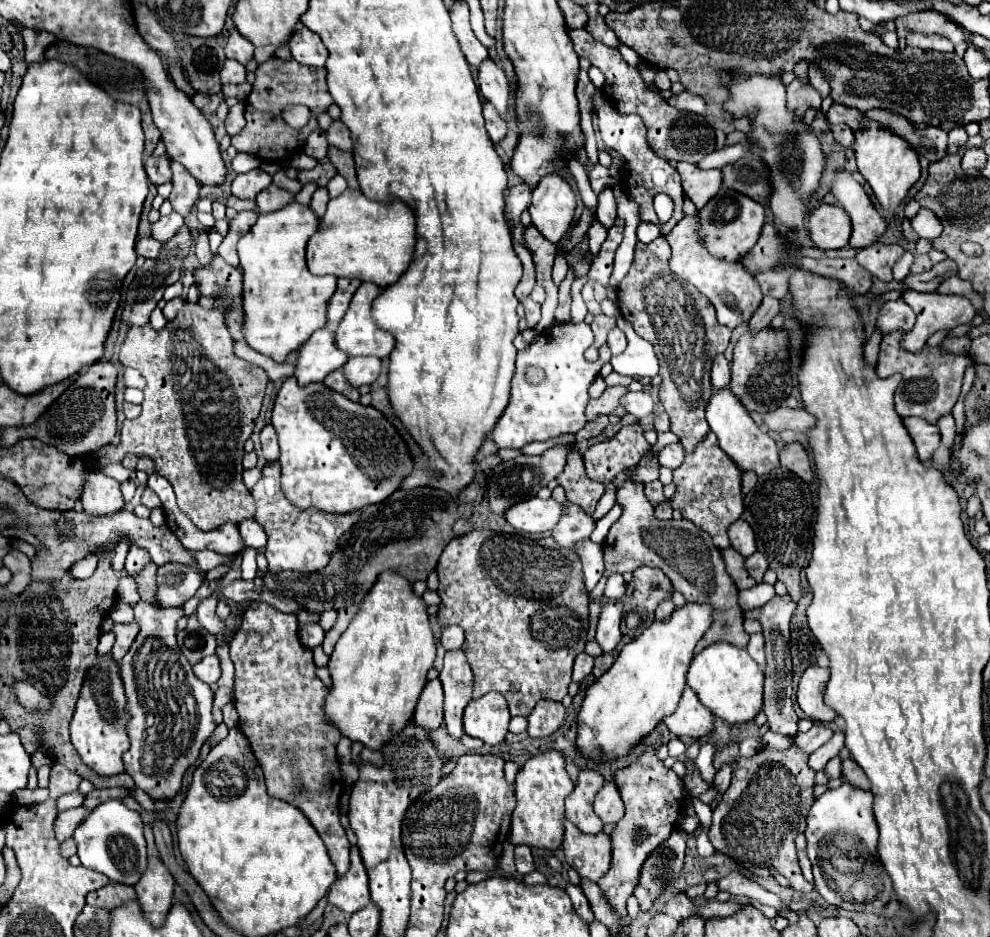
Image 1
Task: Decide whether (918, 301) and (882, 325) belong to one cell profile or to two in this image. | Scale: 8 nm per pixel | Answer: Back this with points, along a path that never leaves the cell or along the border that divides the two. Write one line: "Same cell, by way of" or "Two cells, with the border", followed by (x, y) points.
Two cells, with the border (902, 297), (903, 301), (917, 314), (916, 325), (913, 327), (913, 330), (905, 333)

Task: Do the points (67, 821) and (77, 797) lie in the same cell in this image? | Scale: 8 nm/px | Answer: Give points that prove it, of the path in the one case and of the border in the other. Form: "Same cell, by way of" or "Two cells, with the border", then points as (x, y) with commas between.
Two cells, with the border (58, 812), (63, 812), (64, 810), (69, 810), (70, 808), (75, 808), (83, 805)

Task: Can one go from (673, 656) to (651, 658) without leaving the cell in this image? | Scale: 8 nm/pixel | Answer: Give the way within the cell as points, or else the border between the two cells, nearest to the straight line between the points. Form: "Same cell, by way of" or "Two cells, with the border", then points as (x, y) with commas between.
Same cell, by way of (662, 662)

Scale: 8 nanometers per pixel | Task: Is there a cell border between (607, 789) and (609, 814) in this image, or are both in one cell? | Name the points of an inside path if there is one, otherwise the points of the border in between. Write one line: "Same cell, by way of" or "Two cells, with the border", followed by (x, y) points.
Same cell, by way of (614, 813)

